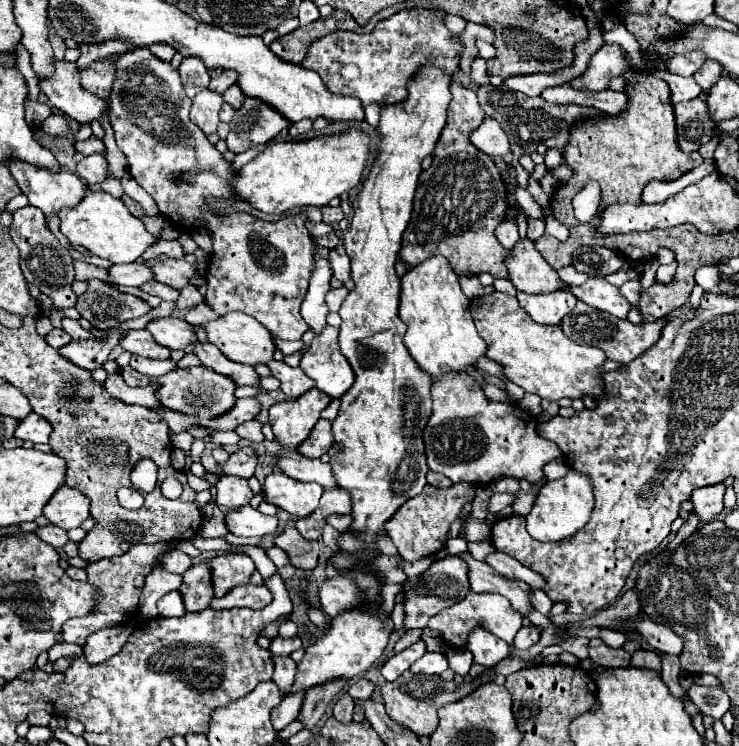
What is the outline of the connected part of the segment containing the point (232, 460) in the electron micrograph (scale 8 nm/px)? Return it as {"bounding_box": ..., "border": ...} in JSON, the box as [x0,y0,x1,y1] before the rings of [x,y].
{"bounding_box":[221,445,257,479],"border":[[[247,445],[247,447],[235,451],[221,467],[223,467],[225,475],[237,475],[237,477],[249,479],[257,467],[257,451]]]}

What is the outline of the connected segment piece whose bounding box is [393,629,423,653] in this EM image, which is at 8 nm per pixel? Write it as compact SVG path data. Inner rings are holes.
M409 629L409 631L405 631L405 633L403 633L403 637L395 643L393 651L395 651L395 653L399 653L399 651L407 649L411 643L417 643L417 641L421 639L421 635L423 635L423 631L421 631L421 629Z

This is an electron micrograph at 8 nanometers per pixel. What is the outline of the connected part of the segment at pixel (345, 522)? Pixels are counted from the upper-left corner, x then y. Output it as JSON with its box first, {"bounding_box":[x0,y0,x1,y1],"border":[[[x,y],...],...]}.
{"bounding_box":[327,515,351,533],"border":[[[331,515],[331,517],[327,517],[327,523],[343,533],[343,529],[351,527],[351,515]]]}

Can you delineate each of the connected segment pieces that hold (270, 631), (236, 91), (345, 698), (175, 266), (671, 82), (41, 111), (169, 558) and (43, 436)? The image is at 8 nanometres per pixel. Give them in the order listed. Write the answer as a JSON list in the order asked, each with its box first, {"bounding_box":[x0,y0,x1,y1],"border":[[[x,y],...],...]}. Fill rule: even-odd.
[{"bounding_box":[261,615,291,639],"border":[[[283,615],[283,617],[279,617],[279,619],[275,619],[275,621],[271,621],[267,627],[263,627],[261,629],[261,637],[267,637],[267,639],[275,639],[277,635],[279,635],[279,625],[281,623],[285,623],[285,621],[289,621],[291,619],[291,615]]]},{"bounding_box":[223,83,245,109],"border":[[[233,83],[233,85],[227,89],[227,93],[223,93],[223,99],[225,99],[225,103],[233,105],[235,109],[239,109],[241,103],[243,103],[243,99],[245,99],[245,95],[243,95],[243,91],[239,89],[239,85]]]},{"bounding_box":[333,693,353,725],"border":[[[345,693],[339,697],[339,701],[333,705],[333,717],[339,719],[343,725],[349,725],[351,723],[351,715],[353,715],[353,699]]]},{"bounding_box":[145,259,197,291],"border":[[[151,259],[151,261],[145,261],[145,263],[153,269],[155,281],[171,285],[177,291],[191,285],[191,279],[197,273],[193,265],[189,265],[185,261],[179,261],[179,259],[167,259],[165,263],[161,263],[159,259]]]},{"bounding_box":[655,69,703,103],"border":[[[657,69],[655,73],[657,79],[663,79],[669,87],[671,87],[671,101],[673,103],[681,103],[681,101],[691,101],[695,97],[699,97],[699,93],[703,91],[693,77],[681,77],[681,75],[673,75],[669,71]]]},{"bounding_box":[25,97,51,127],"border":[[[29,97],[25,99],[25,119],[31,127],[39,127],[49,115],[51,115],[51,107],[39,101],[31,101]]]},{"bounding_box":[161,549,193,573],"border":[[[177,549],[169,551],[169,553],[163,557],[161,563],[163,563],[163,567],[165,567],[167,571],[171,571],[171,573],[183,573],[183,571],[187,571],[187,569],[193,565],[191,557],[185,555],[183,551],[177,551]]]},{"bounding_box":[15,413,51,443],"border":[[[29,413],[19,423],[19,429],[15,429],[15,437],[23,439],[23,441],[33,441],[33,443],[47,443],[49,433],[51,433],[49,421],[45,421],[37,413]]]}]

